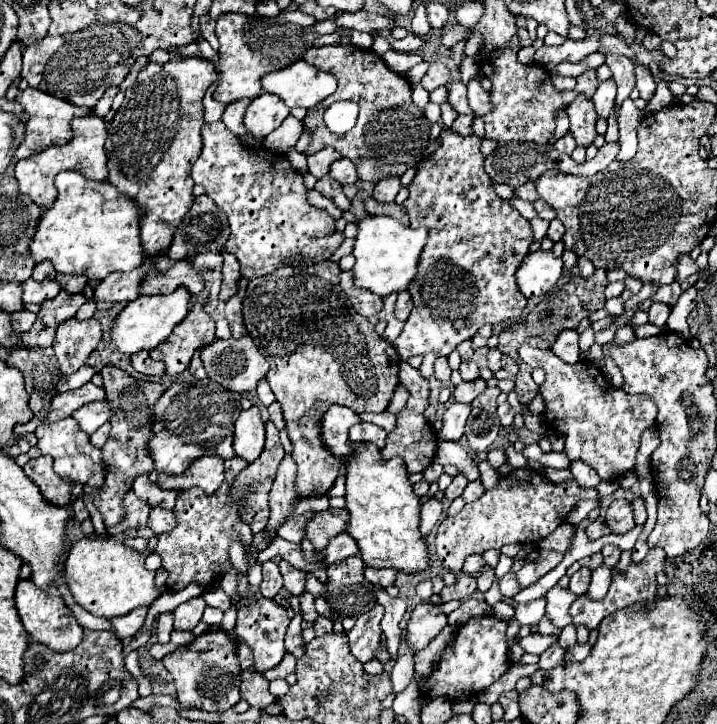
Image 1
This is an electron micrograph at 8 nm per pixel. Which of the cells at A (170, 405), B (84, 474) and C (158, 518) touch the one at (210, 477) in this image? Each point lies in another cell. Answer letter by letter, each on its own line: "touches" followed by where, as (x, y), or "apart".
A: touches (191, 463)
B: apart
C: apart

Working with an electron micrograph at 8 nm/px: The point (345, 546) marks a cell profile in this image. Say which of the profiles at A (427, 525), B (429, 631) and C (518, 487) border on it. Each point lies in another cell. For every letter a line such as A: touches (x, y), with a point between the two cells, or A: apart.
A: apart
B: apart
C: apart

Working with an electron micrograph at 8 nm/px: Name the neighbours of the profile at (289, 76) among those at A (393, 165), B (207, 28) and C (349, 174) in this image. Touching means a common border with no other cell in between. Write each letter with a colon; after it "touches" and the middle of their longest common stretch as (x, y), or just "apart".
A: touches (325, 72)
B: apart
C: apart

